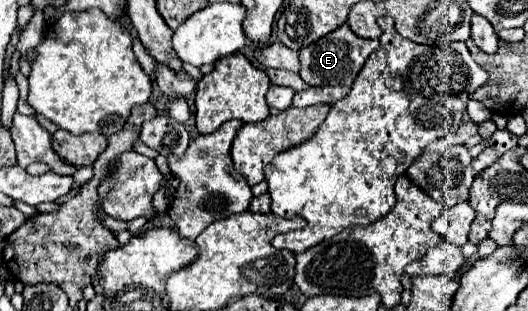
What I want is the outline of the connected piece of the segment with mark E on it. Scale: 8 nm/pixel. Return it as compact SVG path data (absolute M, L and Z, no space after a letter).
M347 24L339 26L331 34L323 36L315 44L303 48L299 52L301 56L301 78L309 86L353 86L355 78L359 76L367 56L379 48L379 40L367 40L357 36Z

